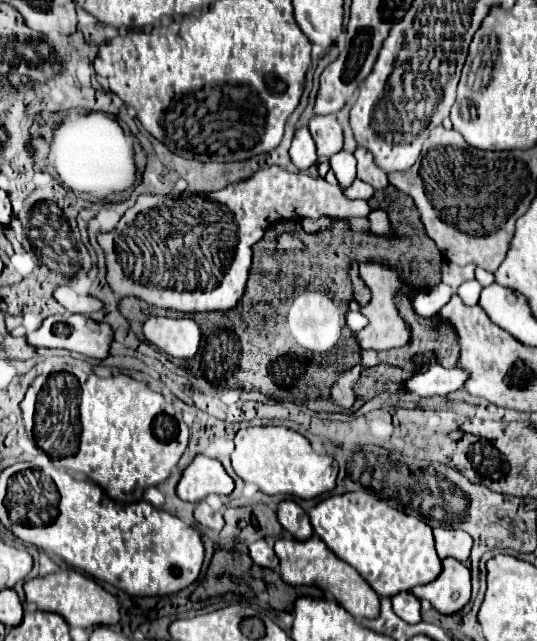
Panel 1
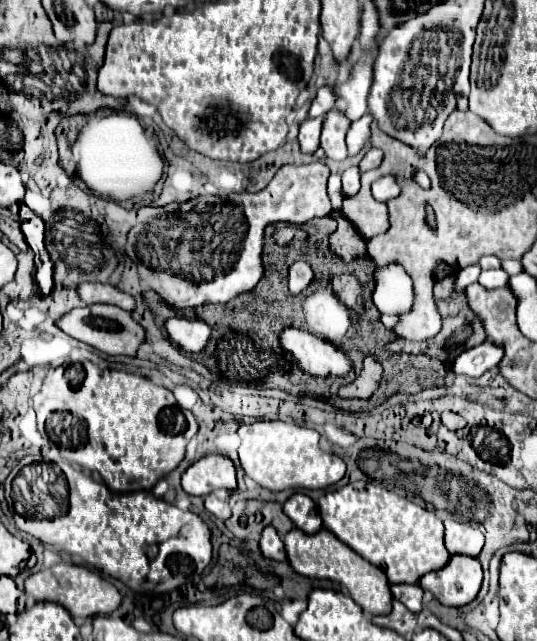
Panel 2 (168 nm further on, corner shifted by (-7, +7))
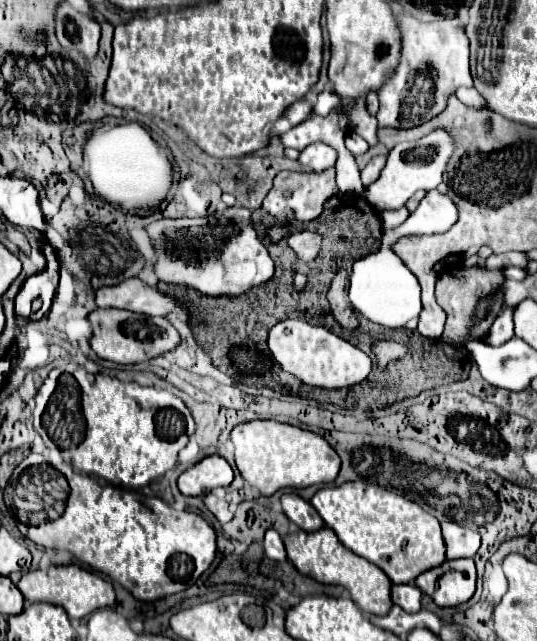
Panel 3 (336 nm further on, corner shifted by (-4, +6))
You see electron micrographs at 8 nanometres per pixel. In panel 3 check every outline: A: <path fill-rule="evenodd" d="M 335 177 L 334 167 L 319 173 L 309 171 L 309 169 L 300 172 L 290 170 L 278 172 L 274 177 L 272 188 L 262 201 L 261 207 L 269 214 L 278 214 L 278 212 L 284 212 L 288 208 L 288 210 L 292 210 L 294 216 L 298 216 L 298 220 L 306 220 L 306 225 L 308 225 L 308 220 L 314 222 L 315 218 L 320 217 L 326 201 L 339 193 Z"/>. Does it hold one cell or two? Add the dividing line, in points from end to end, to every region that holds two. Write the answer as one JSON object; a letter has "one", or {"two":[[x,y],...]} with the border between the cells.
{"A":"one"}

